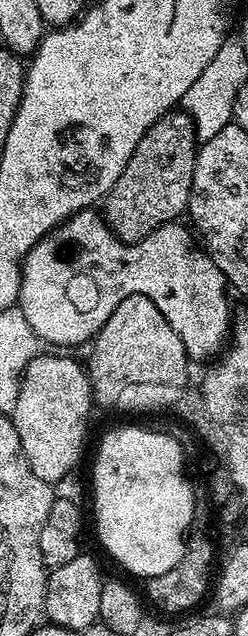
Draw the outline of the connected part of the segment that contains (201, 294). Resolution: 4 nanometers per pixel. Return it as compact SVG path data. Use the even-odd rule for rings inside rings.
M85 210L74 214L66 223L59 224L55 230L42 237L24 256L18 301L18 307L37 339L45 345L57 344L60 350L72 350L68 348L75 344L87 345L102 330L110 314L114 314L114 306L118 306L118 302L130 298L130 294L142 294L150 298L158 310L162 310L166 322L174 326L174 334L182 338L184 348L193 361L211 361L219 357L230 336L229 289L223 274L208 257L207 251L198 246L193 233L182 225L180 222L164 224L137 244L123 244L109 230L108 223L99 211Z

